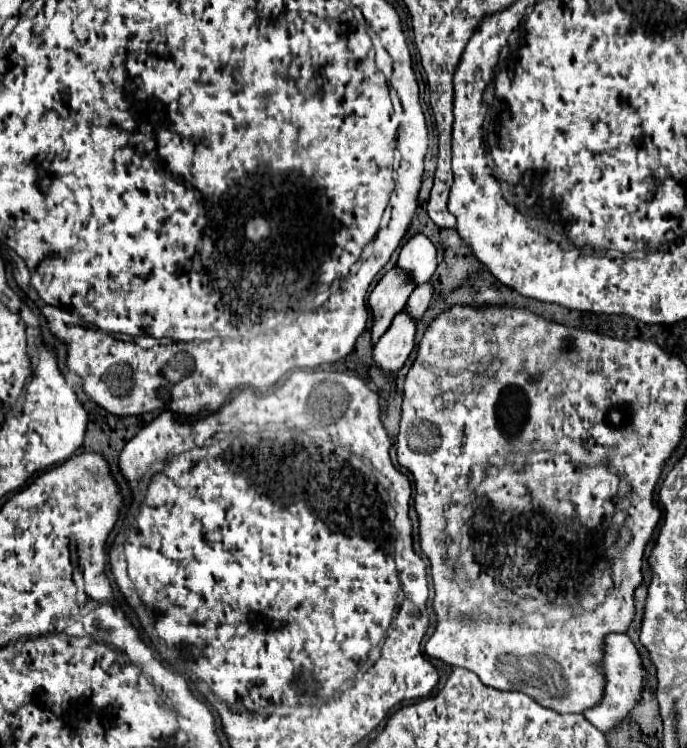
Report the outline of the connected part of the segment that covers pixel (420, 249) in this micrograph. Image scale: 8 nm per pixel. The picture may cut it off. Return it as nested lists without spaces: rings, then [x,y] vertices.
[[[422,233],[412,235],[400,249],[398,265],[406,269],[416,283],[426,283],[436,271],[436,247]]]

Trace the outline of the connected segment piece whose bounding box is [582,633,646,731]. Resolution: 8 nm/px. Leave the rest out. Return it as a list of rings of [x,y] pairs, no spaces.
[[[610,633],[604,637],[604,649],[602,649],[602,669],[604,669],[604,697],[598,705],[586,709],[582,715],[600,731],[608,731],[612,727],[616,727],[626,715],[628,711],[636,705],[640,691],[642,691],[642,679],[644,679],[644,669],[642,669],[642,661],[638,655],[636,645],[630,641],[628,635],[624,633]]]

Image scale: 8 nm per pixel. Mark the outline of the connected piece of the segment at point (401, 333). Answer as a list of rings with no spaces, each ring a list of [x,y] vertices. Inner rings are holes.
[[[406,309],[394,317],[390,329],[378,339],[374,347],[374,361],[380,365],[380,369],[394,373],[404,365],[414,347],[416,323],[418,319],[406,313]]]

